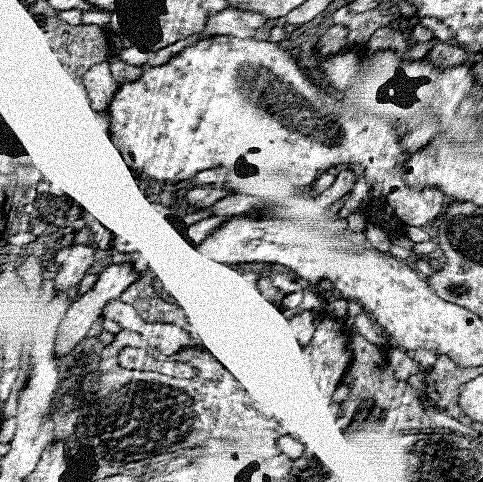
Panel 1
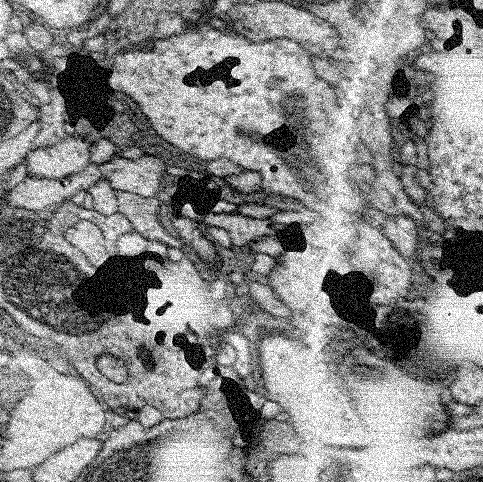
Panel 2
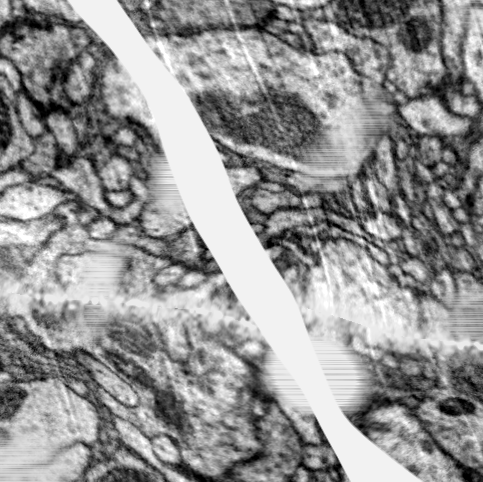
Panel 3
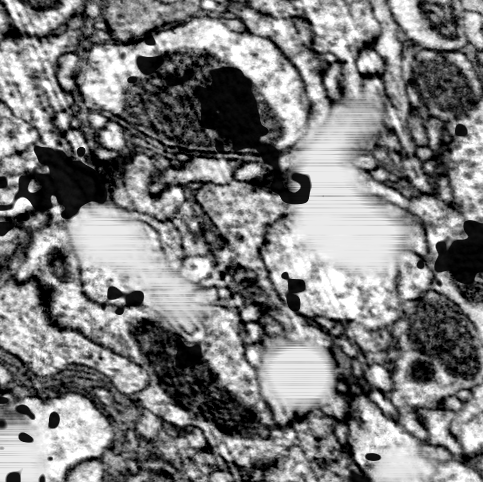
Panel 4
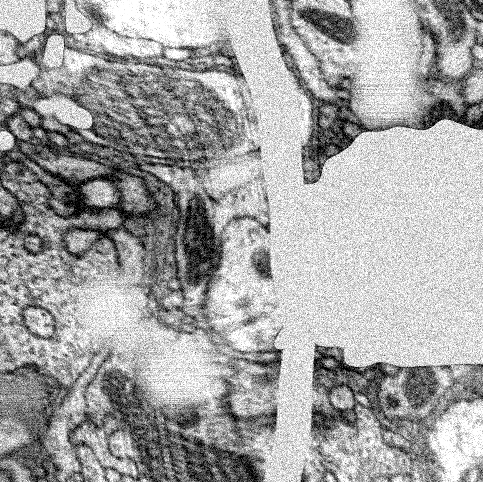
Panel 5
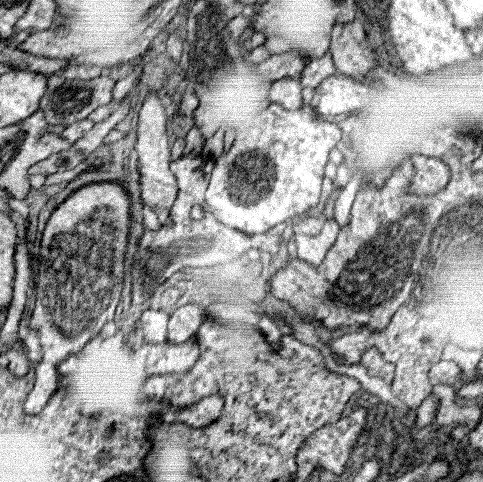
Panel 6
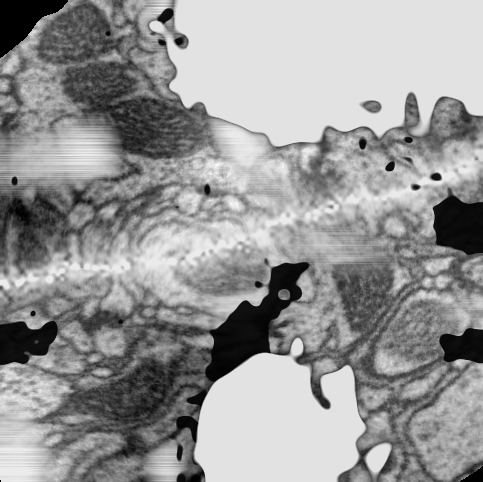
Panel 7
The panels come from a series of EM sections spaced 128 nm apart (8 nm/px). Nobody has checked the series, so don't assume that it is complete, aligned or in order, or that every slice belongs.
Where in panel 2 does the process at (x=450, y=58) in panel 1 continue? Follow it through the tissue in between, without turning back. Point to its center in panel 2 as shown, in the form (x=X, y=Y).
(x=409, y=174)

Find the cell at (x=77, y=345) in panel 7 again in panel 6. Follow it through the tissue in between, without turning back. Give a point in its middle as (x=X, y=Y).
(x=277, y=45)

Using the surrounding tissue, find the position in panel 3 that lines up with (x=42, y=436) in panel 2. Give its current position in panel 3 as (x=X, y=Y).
(x=49, y=434)

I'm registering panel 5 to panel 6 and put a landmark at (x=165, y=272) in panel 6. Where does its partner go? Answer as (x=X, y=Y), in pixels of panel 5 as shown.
(x=163, y=188)

